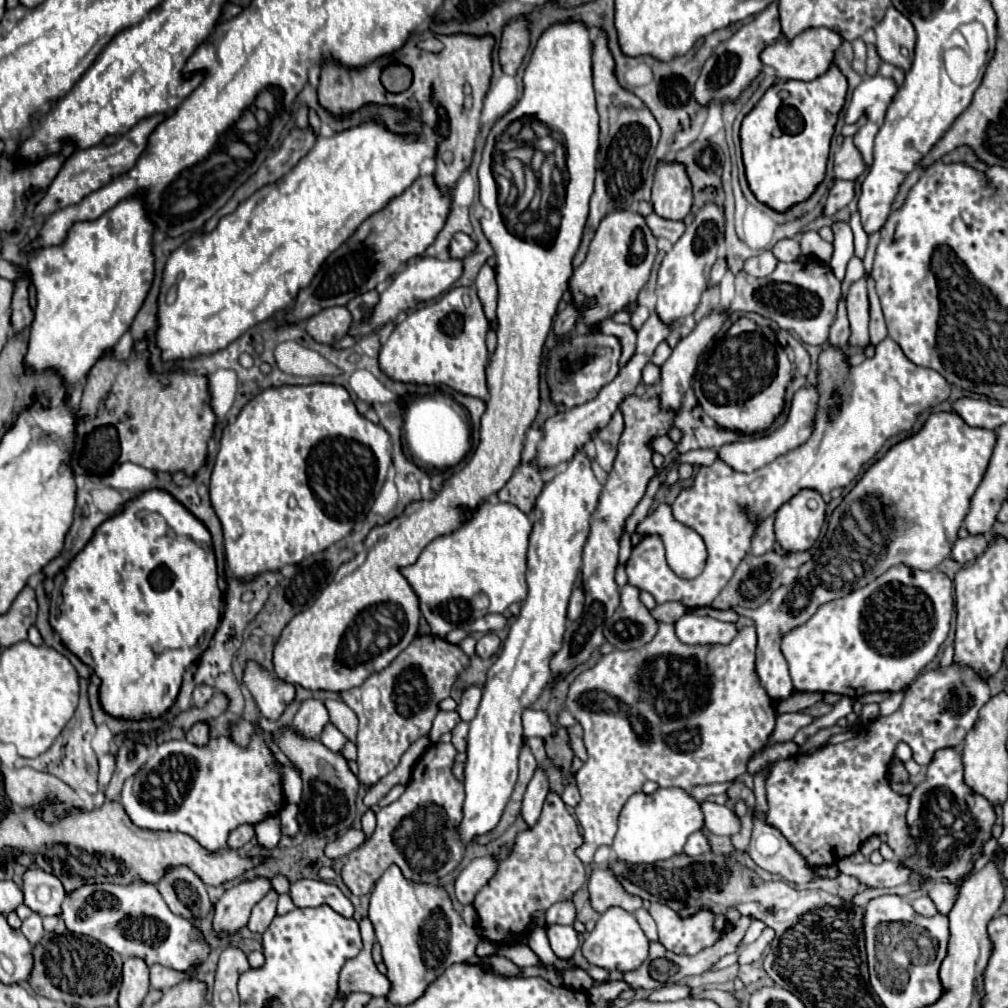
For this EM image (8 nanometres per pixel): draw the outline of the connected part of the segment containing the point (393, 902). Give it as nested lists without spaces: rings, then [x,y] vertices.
[[[391,866],[375,884],[371,892],[369,920],[375,928],[381,956],[387,966],[385,976],[391,982],[387,1002],[391,1006],[409,1006],[421,998],[427,986],[435,982],[447,966],[473,958],[475,948],[481,942],[475,928],[467,926],[451,908],[451,900],[441,886],[411,884],[403,878],[397,866]]]

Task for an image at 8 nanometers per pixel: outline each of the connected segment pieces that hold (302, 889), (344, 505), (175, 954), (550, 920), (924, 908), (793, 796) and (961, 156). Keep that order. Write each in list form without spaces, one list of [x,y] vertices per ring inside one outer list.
[[[297,880],[291,884],[289,892],[293,904],[297,908],[317,908],[317,906],[331,906],[337,914],[345,918],[353,918],[353,904],[343,892],[329,882],[323,880]]]
[[[311,384],[311,386],[281,386],[281,388],[267,388],[261,394],[257,394],[253,400],[249,400],[237,420],[229,426],[225,426],[221,444],[219,444],[219,454],[213,466],[211,474],[211,506],[221,520],[223,526],[223,538],[225,538],[225,558],[229,564],[229,570],[241,580],[247,582],[247,578],[257,578],[263,572],[271,570],[281,570],[287,564],[297,564],[309,554],[323,552],[331,544],[343,540],[355,526],[357,520],[363,520],[365,514],[369,512],[371,504],[375,502],[387,470],[391,466],[391,440],[389,434],[379,426],[369,422],[365,416],[361,416],[355,408],[355,404],[349,398],[349,392],[343,386],[335,384]]]
[[[153,884],[81,886],[65,896],[59,918],[65,922],[67,930],[95,938],[123,958],[143,958],[147,966],[161,964],[175,970],[189,970],[191,964],[205,962],[211,950],[189,920],[175,916],[169,910]]]
[[[571,900],[557,902],[545,912],[545,926],[553,924],[573,924],[575,922],[575,906]]]
[[[921,896],[917,900],[913,900],[913,910],[921,916],[935,916],[937,910],[935,910],[935,904],[929,896]]]
[[[935,668],[921,674],[905,692],[905,700],[897,712],[891,716],[883,716],[873,720],[869,726],[863,728],[859,734],[867,734],[861,746],[861,738],[851,738],[843,744],[827,744],[813,754],[791,756],[779,760],[769,776],[767,776],[767,814],[765,822],[775,826],[791,846],[807,860],[811,868],[831,866],[837,864],[841,858],[851,856],[859,850],[861,842],[875,834],[887,834],[889,844],[897,852],[897,856],[909,856],[913,846],[909,842],[909,830],[905,826],[905,810],[907,810],[907,796],[899,796],[889,788],[887,782],[887,768],[891,764],[895,746],[899,742],[907,742],[911,750],[937,750],[943,746],[959,746],[965,734],[971,730],[973,722],[977,720],[979,708],[991,698],[987,682],[975,676],[971,668]]]
[[[961,146],[961,148],[957,148],[957,150],[953,150],[953,152],[949,152],[949,154],[945,154],[943,158],[941,158],[943,162],[947,162],[947,164],[955,164],[955,162],[963,162],[963,164],[967,164],[967,166],[971,166],[971,168],[975,168],[975,170],[979,170],[979,172],[985,172],[987,170],[987,164],[985,162],[981,162],[967,146]]]

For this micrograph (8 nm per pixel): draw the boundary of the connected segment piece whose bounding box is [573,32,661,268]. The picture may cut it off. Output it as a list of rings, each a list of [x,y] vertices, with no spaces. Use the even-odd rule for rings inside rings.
[[[599,32],[597,40],[595,40],[595,48],[593,48],[593,86],[595,86],[595,96],[597,96],[597,112],[599,112],[599,126],[601,126],[601,134],[599,134],[599,154],[597,154],[597,178],[595,178],[595,192],[591,196],[591,212],[589,212],[589,220],[585,226],[585,234],[581,240],[581,246],[573,258],[573,268],[577,268],[585,256],[587,256],[587,248],[589,242],[599,226],[599,222],[611,214],[611,210],[629,210],[635,208],[637,202],[633,198],[633,194],[641,188],[643,184],[643,176],[647,176],[649,166],[651,166],[651,158],[655,154],[661,130],[657,120],[653,118],[653,114],[649,112],[649,108],[631,92],[623,90],[617,84],[617,78],[613,74],[613,58],[607,50],[607,38],[603,32]]]

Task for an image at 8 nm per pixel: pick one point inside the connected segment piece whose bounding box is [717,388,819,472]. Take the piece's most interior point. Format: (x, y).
(744, 455)

